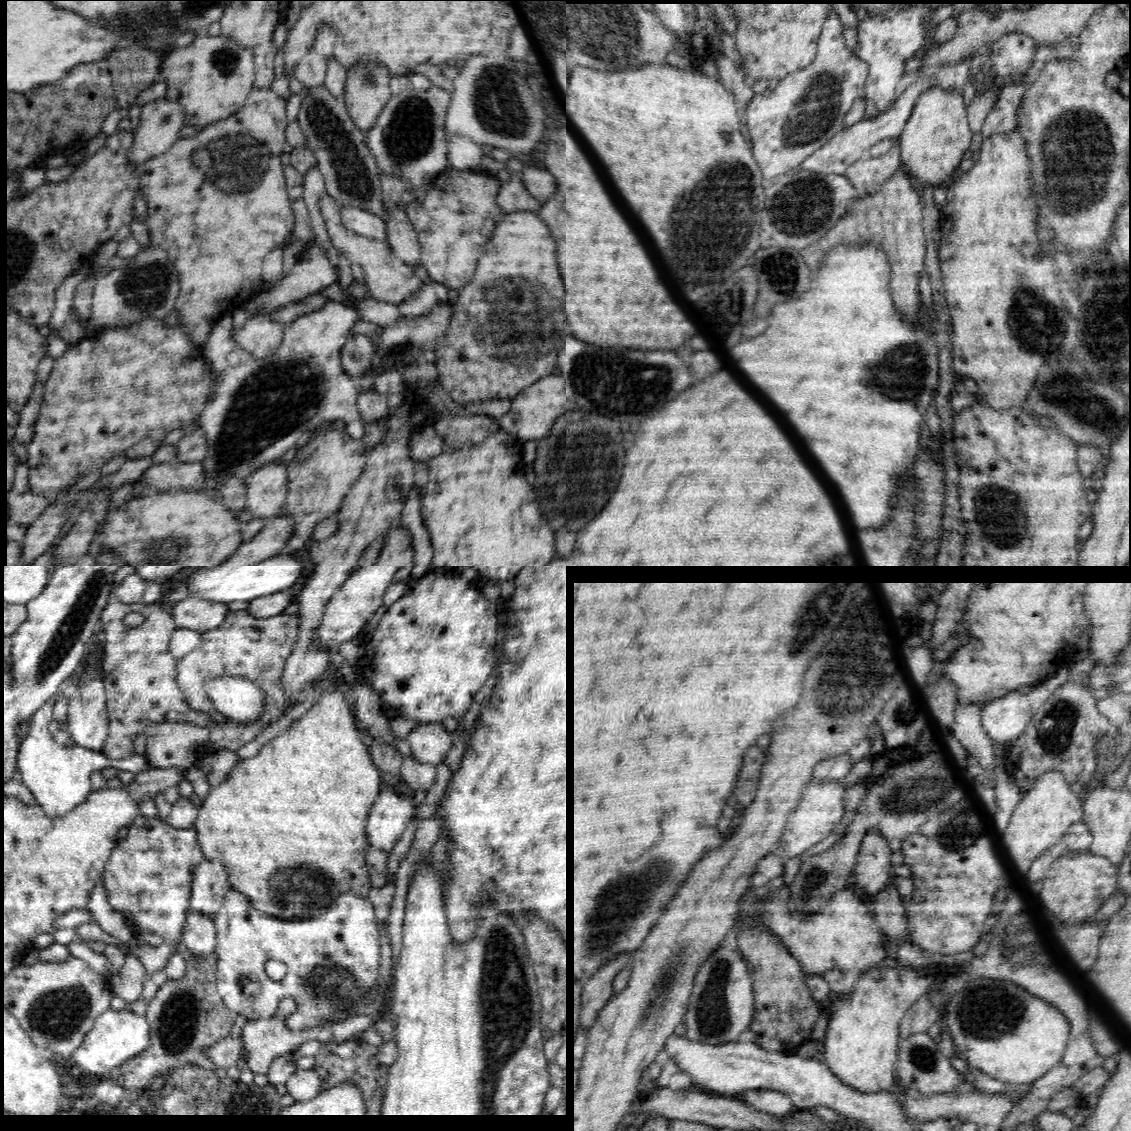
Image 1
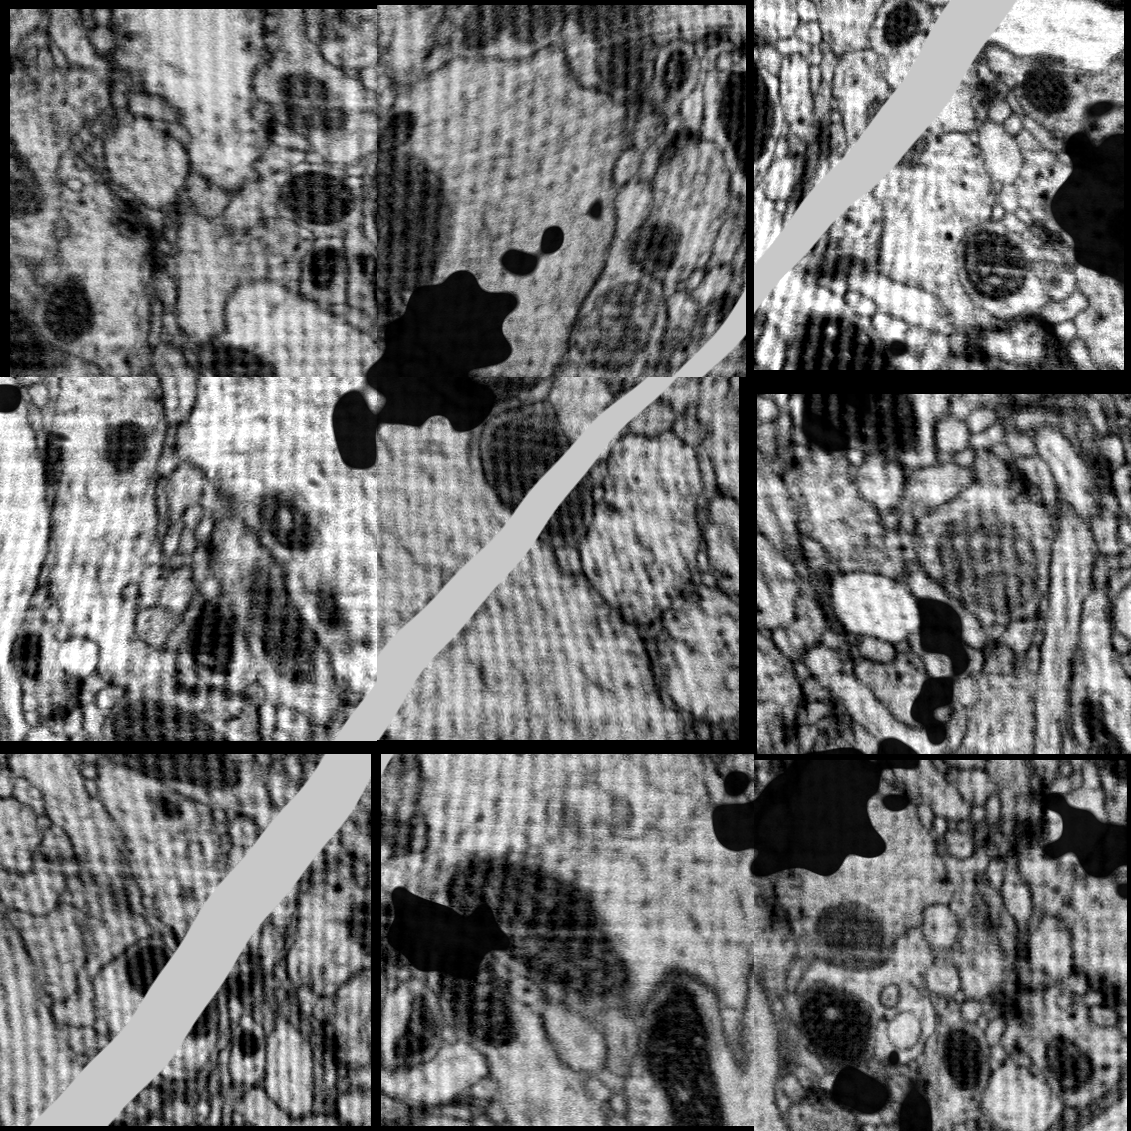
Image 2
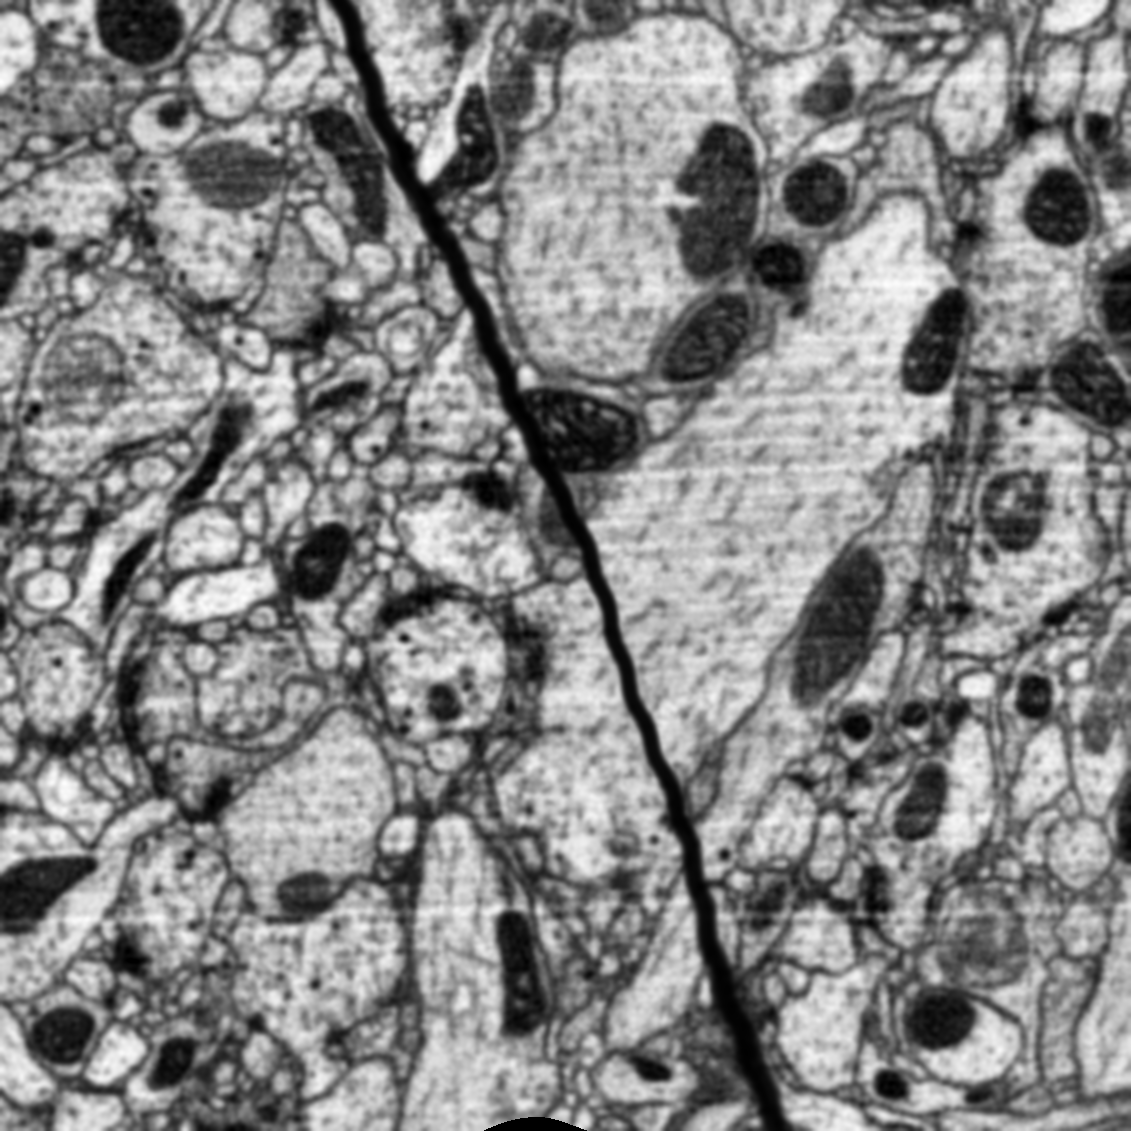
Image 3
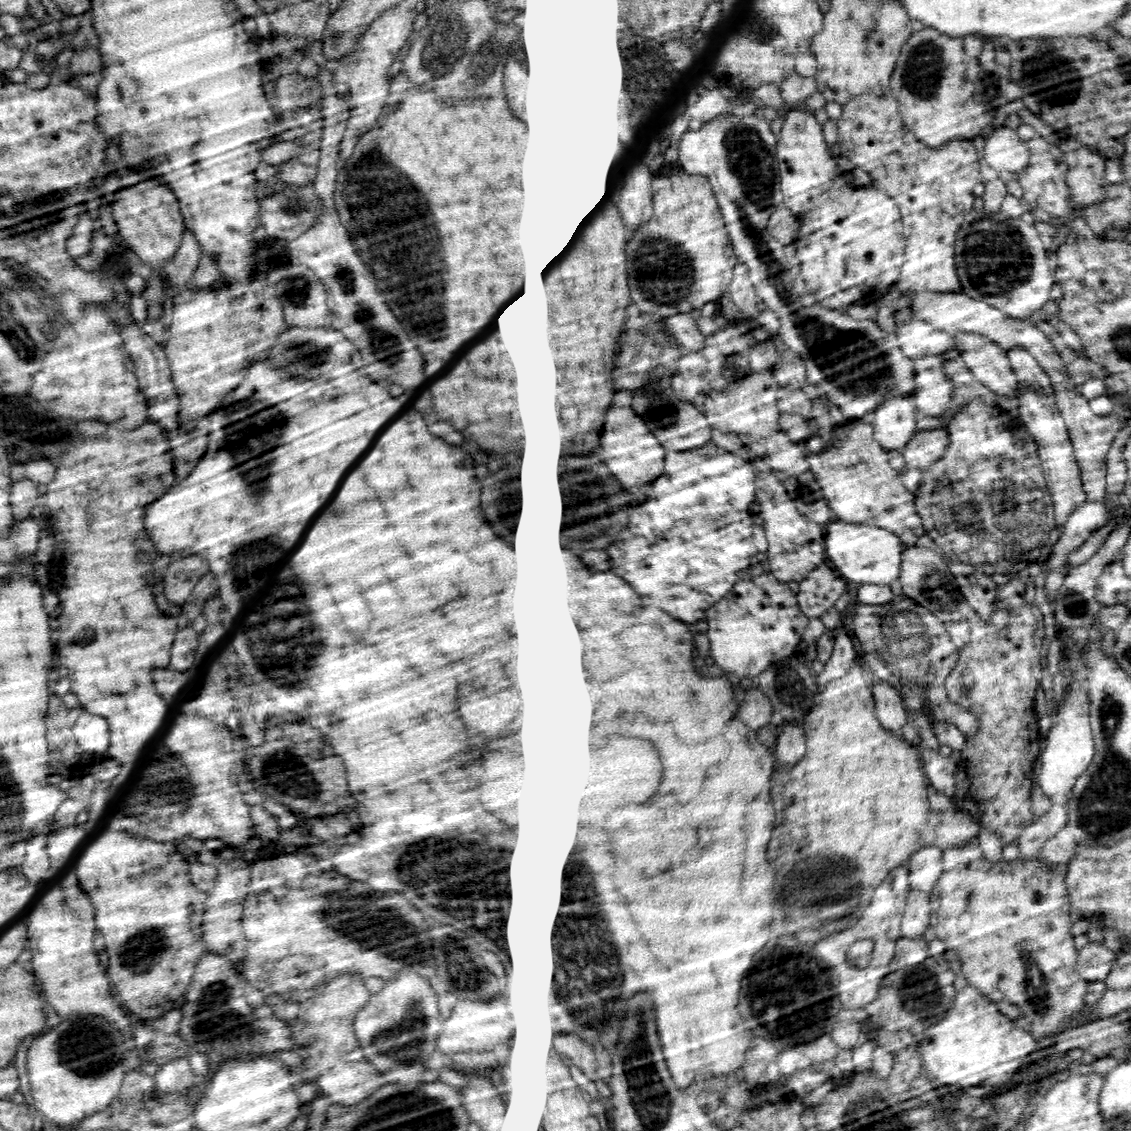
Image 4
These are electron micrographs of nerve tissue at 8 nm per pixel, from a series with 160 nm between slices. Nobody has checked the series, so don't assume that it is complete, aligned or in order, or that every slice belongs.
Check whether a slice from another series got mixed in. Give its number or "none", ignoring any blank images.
none

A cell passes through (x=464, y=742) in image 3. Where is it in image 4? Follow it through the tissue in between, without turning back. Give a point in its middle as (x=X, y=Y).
(x=754, y=708)

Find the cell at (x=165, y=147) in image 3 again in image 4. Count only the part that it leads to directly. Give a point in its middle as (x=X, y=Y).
(x=1004, y=150)

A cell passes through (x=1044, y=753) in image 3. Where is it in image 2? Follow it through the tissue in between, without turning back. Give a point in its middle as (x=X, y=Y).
(x=81, y=817)

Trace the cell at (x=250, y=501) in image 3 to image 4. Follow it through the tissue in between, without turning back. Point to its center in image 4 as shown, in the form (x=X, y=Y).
(x=893, y=419)

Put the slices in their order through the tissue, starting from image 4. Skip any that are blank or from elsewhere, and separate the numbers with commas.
4, 2, 1, 3

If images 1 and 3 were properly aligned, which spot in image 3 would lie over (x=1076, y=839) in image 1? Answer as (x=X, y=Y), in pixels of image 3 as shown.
(x=1069, y=810)

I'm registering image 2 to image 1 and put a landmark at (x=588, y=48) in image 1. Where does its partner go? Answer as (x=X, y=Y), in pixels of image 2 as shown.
(x=558, y=15)

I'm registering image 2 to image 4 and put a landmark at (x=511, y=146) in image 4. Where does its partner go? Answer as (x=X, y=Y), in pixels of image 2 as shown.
(x=548, y=111)

